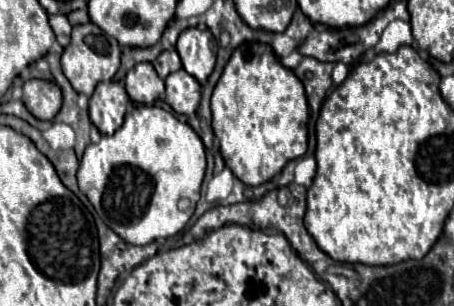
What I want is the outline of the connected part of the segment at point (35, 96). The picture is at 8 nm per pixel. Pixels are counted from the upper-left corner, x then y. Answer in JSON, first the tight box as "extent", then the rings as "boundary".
{"extent":[21,79,61,121],"boundary":[[[29,79],[23,85],[21,101],[37,119],[49,121],[57,115],[61,107],[61,89],[55,83],[43,79]]]}

